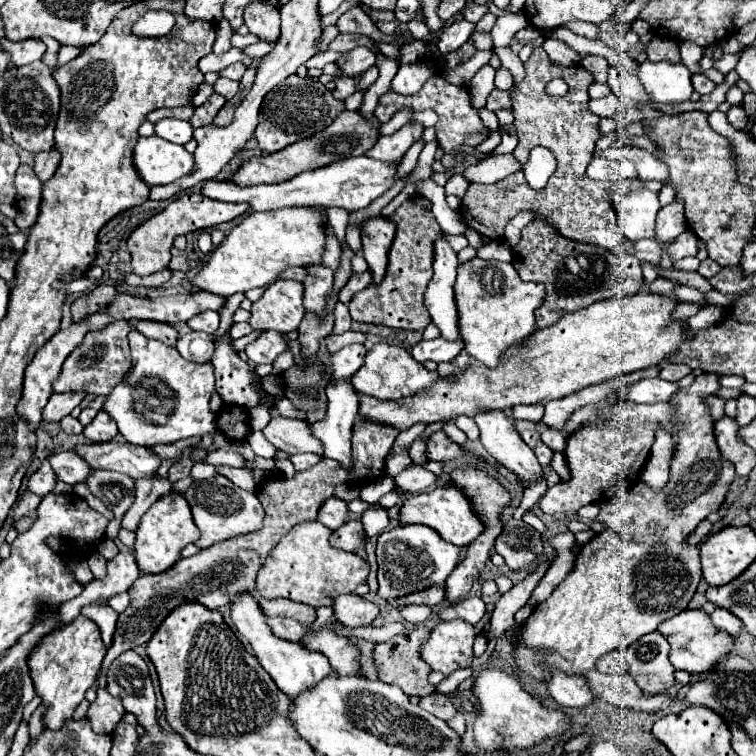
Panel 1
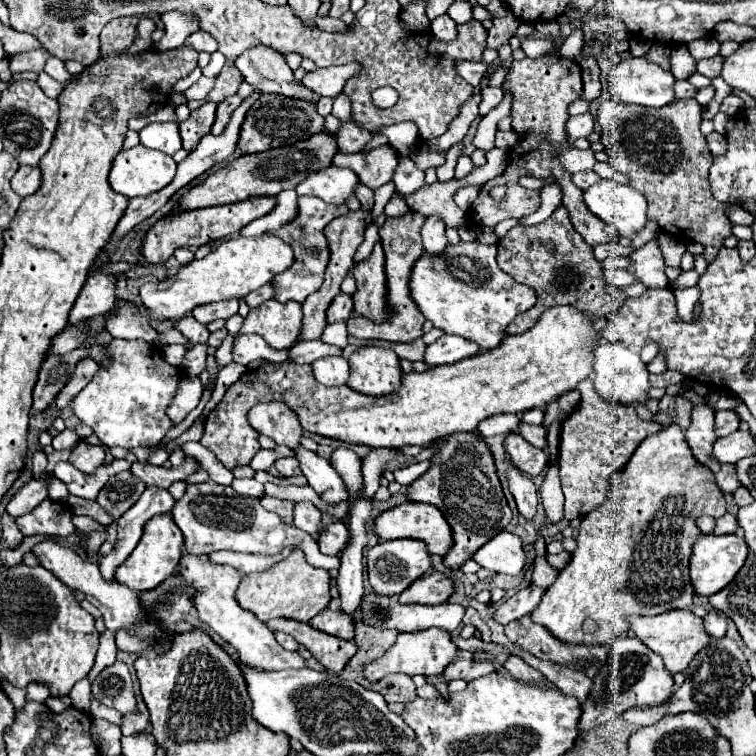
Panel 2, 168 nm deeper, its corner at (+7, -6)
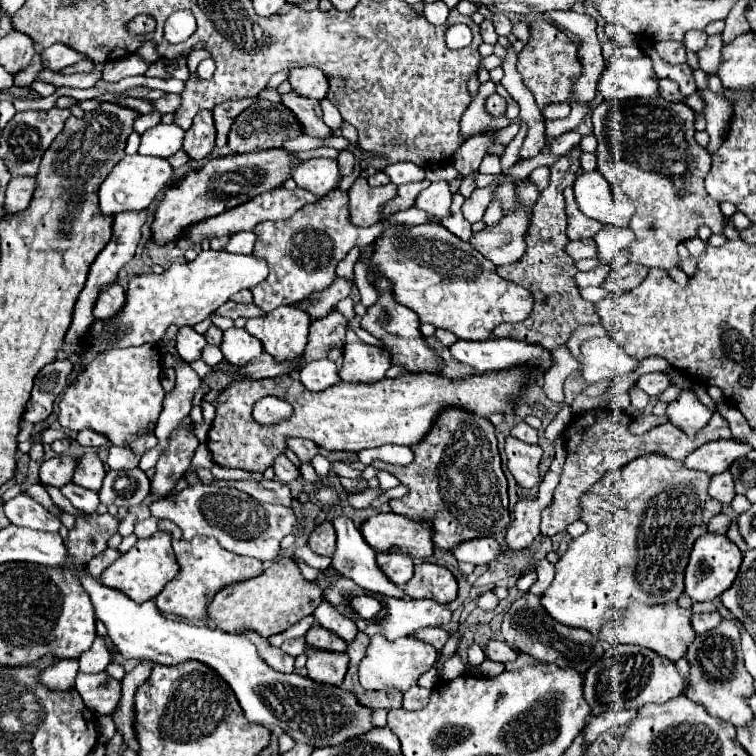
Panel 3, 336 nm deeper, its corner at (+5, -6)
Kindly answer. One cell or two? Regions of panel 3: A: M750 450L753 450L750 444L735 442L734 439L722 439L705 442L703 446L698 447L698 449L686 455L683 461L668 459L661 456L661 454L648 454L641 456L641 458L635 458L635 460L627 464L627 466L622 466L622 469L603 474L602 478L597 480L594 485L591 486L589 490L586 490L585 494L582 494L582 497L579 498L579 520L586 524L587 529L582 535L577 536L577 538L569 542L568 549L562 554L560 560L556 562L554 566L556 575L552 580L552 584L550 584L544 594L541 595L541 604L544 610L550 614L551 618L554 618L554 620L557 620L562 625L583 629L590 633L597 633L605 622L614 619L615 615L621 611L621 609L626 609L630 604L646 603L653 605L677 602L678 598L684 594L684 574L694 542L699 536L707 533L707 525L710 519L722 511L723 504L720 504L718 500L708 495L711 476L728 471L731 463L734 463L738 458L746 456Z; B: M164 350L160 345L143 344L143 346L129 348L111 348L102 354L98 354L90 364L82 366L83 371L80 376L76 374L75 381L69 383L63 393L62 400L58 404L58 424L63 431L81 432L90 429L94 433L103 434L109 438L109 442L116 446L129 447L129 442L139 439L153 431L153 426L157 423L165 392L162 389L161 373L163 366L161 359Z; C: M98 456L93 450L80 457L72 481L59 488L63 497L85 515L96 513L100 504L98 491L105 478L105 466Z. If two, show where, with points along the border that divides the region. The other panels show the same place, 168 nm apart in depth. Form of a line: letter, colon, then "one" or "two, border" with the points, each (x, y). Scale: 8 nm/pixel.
A: two, border (683, 461), (687, 467), (704, 471), (710, 477)
B: one
C: two, border (72, 481), (85, 487), (97, 493)

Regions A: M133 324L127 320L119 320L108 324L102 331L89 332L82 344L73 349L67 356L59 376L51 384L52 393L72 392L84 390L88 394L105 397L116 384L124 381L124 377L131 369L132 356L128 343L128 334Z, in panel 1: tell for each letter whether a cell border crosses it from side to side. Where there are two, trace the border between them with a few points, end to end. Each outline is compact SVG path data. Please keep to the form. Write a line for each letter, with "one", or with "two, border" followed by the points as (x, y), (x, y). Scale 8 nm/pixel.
A: one

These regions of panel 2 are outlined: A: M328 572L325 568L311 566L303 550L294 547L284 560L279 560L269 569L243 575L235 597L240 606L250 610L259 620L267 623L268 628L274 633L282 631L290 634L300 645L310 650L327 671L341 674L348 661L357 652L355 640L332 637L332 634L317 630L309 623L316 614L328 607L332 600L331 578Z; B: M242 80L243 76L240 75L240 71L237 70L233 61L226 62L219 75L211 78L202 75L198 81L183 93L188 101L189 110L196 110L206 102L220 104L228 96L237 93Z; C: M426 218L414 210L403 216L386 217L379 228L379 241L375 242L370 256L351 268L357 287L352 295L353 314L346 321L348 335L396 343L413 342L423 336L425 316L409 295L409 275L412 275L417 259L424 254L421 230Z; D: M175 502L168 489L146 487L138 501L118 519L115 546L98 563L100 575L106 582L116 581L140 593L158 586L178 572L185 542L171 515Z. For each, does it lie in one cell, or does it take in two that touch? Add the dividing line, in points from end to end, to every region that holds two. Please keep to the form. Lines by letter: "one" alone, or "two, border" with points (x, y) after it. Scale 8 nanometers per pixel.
A: two, border (267, 623), (273, 617), (290, 617), (294, 620), (306, 621), (308, 623)
B: two, border (217, 75), (212, 87), (204, 97), (188, 101)
C: two, border (379, 241), (384, 254), (387, 317), (374, 322), (360, 313), (353, 313)
D: two, border (170, 513), (157, 514), (143, 526), (141, 536), (131, 554), (115, 571), (115, 580)

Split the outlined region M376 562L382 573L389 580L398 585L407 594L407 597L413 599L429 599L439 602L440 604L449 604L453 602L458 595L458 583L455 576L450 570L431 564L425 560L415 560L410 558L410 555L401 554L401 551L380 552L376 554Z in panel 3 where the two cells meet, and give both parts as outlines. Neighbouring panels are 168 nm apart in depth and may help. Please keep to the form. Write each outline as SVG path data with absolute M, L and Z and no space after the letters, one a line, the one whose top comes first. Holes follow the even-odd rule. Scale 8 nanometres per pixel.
M401 551L376 554L379 569L382 569L382 573L394 582L394 585L401 588L410 581L410 578L413 578L415 561L415 559L410 558L410 555L401 554Z
M416 560L413 578L402 589L407 597L429 599L448 605L457 598L459 587L455 576L444 566Z

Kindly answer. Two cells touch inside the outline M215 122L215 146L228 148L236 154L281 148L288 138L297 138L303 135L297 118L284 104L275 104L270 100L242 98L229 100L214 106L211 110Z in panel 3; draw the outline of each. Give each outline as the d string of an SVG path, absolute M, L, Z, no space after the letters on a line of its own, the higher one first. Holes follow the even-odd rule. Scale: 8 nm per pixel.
M248 97L240 100L222 102L222 104L218 104L212 108L211 112L216 129L216 147L222 148L222 146L227 145L228 134L235 118L237 118L243 110L246 110L246 108L250 107L254 102L255 99Z
M256 98L250 107L235 118L228 134L227 145L236 154L281 148L283 142L288 138L297 138L303 135L302 129L297 118L284 104L275 104L268 99Z

